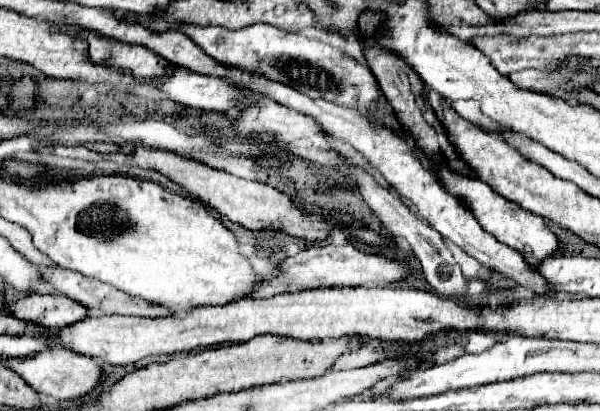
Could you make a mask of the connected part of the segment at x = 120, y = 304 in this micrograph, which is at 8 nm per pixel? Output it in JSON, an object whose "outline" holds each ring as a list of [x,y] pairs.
{"outline":[[[60,266],[54,268],[42,268],[42,272],[46,272],[46,280],[50,280],[50,286],[56,292],[62,292],[64,296],[78,300],[78,304],[90,308],[90,310],[100,310],[102,314],[124,314],[124,316],[142,316],[142,318],[162,318],[162,316],[170,316],[172,312],[166,306],[142,300],[142,298],[134,298],[134,296],[126,296],[124,292],[110,288],[108,284],[102,284],[98,280],[90,280],[78,272],[70,272],[64,270]]]}

